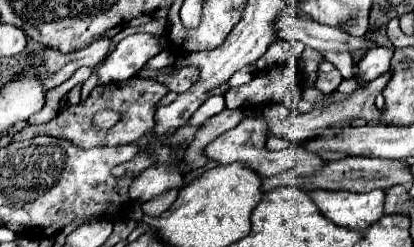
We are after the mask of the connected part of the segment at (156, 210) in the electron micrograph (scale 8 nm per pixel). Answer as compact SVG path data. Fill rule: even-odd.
M171 189L161 196L157 196L141 205L142 211L148 216L159 216L164 213L178 196L177 189Z

